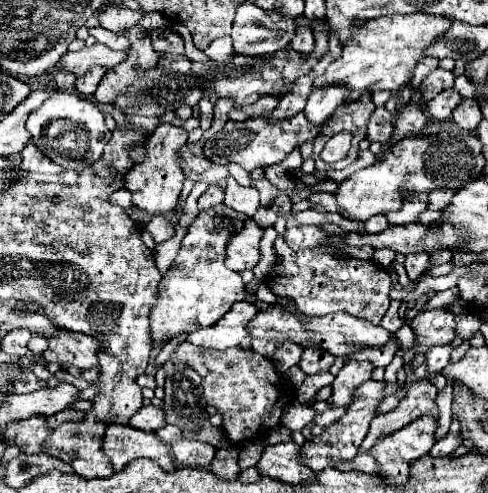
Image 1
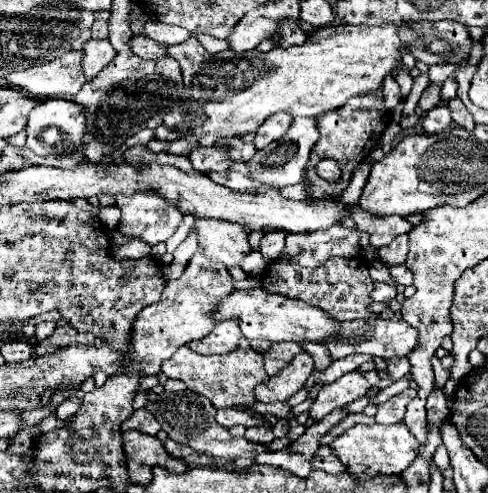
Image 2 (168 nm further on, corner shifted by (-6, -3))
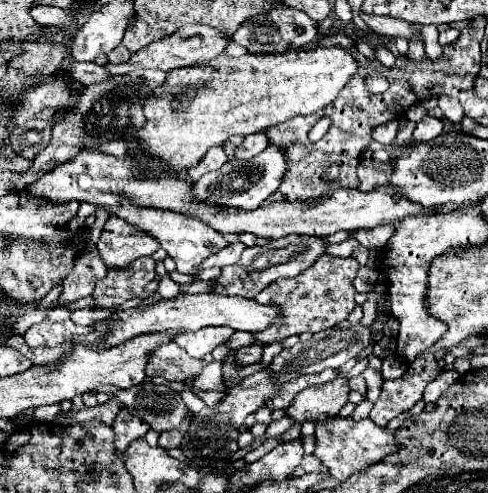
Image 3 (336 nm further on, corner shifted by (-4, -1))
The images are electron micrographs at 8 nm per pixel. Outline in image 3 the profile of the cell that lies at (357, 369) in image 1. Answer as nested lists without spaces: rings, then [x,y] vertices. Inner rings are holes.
[[[336,377],[336,381],[306,387],[294,397],[294,403],[286,409],[286,415],[294,423],[304,421],[322,421],[326,413],[338,413],[348,401],[348,379]]]

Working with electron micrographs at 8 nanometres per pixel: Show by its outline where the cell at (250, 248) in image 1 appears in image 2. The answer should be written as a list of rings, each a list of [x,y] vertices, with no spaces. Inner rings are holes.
[[[196,219],[194,229],[200,235],[200,245],[208,259],[216,259],[226,267],[238,265],[248,253],[252,253],[248,235],[250,231],[242,223],[230,223],[220,219]]]

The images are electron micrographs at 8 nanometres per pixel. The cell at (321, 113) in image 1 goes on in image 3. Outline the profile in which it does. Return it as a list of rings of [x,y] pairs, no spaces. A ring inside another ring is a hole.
[[[270,145],[264,149],[254,161],[226,161],[218,171],[210,171],[192,185],[194,201],[198,203],[208,203],[208,205],[218,205],[226,209],[236,209],[236,211],[254,211],[262,205],[262,201],[272,195],[282,179],[282,173],[286,169],[284,155],[278,145]]]

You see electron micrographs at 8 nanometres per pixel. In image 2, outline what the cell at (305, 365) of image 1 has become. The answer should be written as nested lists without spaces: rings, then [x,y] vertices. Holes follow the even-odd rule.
[[[304,351],[298,353],[286,369],[282,369],[276,377],[270,377],[266,385],[256,387],[256,399],[264,403],[290,399],[296,391],[300,391],[306,385],[308,377],[312,375],[312,369],[314,369],[312,355]]]

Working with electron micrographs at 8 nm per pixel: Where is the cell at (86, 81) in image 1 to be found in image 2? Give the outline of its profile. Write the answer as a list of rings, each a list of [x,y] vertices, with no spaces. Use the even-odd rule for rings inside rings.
[[[108,39],[86,41],[84,43],[84,65],[82,65],[86,81],[88,83],[94,81],[98,77],[98,73],[104,71],[112,63],[114,57],[116,57],[116,51]]]

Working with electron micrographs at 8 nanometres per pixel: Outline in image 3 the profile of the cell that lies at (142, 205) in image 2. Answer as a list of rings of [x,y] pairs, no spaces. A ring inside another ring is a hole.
[[[110,217],[96,247],[106,269],[126,269],[138,257],[152,255],[160,245],[158,241],[150,241],[146,233],[138,233],[138,229],[126,225],[120,217]]]

